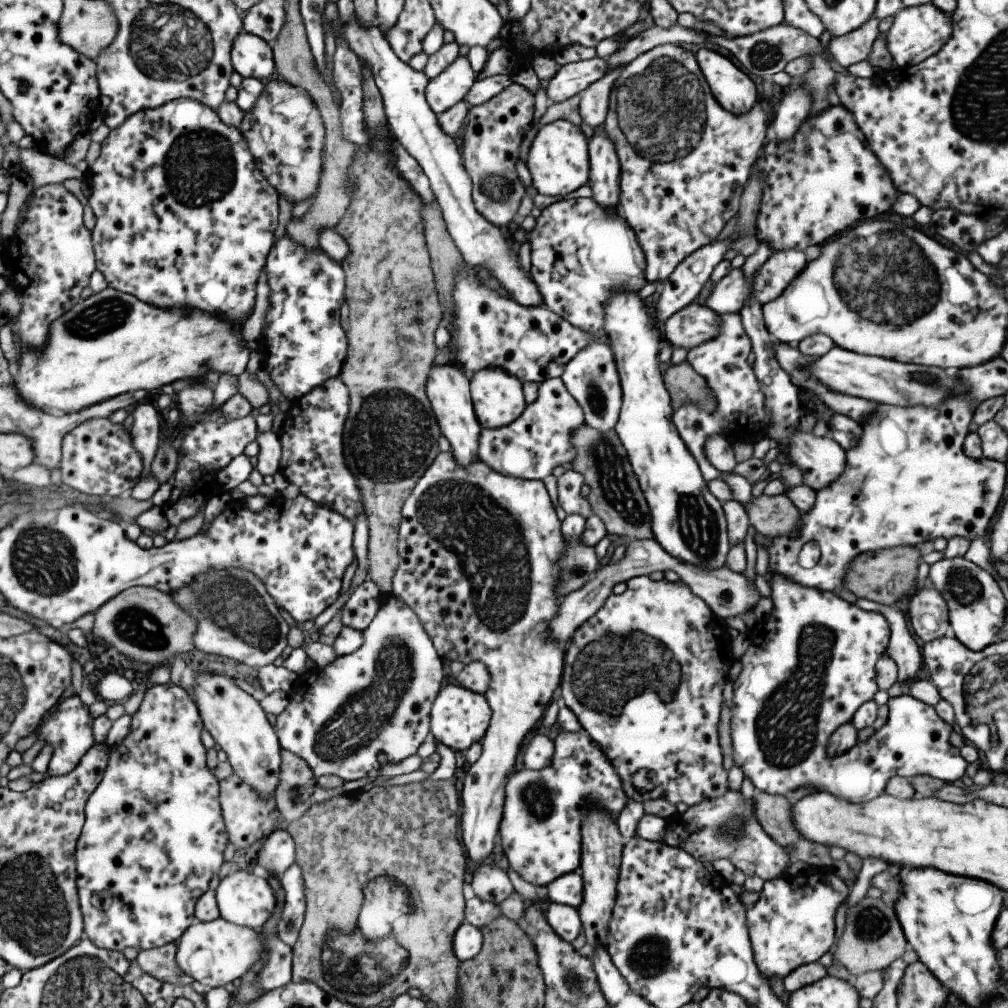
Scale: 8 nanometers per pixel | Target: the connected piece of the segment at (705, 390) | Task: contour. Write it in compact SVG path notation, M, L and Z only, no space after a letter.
M687 360L668 365L663 373L663 381L670 393L674 411L683 405L698 405L706 412L716 412L717 400L712 389Z

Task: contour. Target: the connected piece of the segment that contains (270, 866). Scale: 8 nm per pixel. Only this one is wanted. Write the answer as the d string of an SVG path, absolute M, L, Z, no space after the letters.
M288 831L269 834L258 852L258 867L279 879L290 866L295 864L294 839Z

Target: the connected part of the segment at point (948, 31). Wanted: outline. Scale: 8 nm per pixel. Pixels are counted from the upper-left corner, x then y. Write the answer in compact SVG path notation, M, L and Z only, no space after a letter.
M934 3L905 7L895 14L887 34L887 47L898 67L917 65L936 54L950 40L953 31L951 14L942 12Z

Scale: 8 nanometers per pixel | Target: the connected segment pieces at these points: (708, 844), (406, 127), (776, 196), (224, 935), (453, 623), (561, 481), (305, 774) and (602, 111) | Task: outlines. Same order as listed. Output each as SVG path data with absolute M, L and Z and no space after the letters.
M728 789L722 796L692 805L683 814L676 812L666 821L665 843L683 848L702 862L726 859L747 876L756 875L765 881L784 876L788 851L762 828L755 815L755 804L744 798L741 791Z
M328 1L325 4L323 22L324 25L330 22L335 36L346 41L352 52L357 54L357 58L372 71L383 98L387 124L397 141L420 163L420 168L429 178L431 191L442 211L448 232L462 253L465 265L487 268L521 305L544 305L537 284L520 270L518 259L510 254L513 240L504 236L499 227L490 224L475 209L472 198L473 184L464 168L461 152L458 152L452 137L438 124L437 114L427 103L425 90L429 78L424 71L412 69L408 63L396 56L378 24L363 25L355 14L349 21L339 24L339 10L335 2Z
M842 104L830 105L815 115L810 115L787 141L766 141L752 167L752 174L759 172L763 180L762 200L756 219L756 237L775 251L782 249L806 250L808 246L824 245L832 236L852 228L854 224L892 214L892 206L902 192L897 189L885 171L880 159L869 147L869 142L858 128L854 115Z
M218 917L210 922L198 921L184 931L177 942L176 960L181 971L202 986L233 988L261 959L264 950L259 931Z
M451 451L438 453L433 463L428 467L424 476L416 483L410 496L406 499L401 510L403 519L398 527L398 552L399 565L394 573L392 583L392 596L408 605L420 619L428 636L432 639L434 648L442 660L458 660L465 665L474 661L483 662L490 673L490 682L485 690L485 697L488 699L491 708L491 721L484 738L481 740L482 752L480 758L471 765L463 781L462 788L462 810L461 826L463 828L463 844L468 848L466 856L474 862L482 864L486 860L496 844L496 836L500 830L500 823L503 817L503 806L505 803L504 784L510 774L514 774L514 766L518 760L518 752L522 742L526 740L528 732L533 732L534 726L541 722L546 707L550 706L553 698L558 696L559 684L565 663L565 645L558 639L553 639L549 635L550 621L559 615L561 600L555 589L561 576L559 559L565 551L564 535L561 531L561 520L556 508L552 506L552 501L546 491L546 486L542 480L528 480L518 477L511 477L500 474L497 470L490 468L479 458L469 464L469 467L457 465L456 459Z
M567 470L557 478L557 493L559 505L565 514L581 514L585 519L591 517L591 506L587 498L582 497L582 486L585 484L585 478L578 471Z
M282 749L274 796L280 814L289 823L298 820L314 803L312 793L317 785L308 763L296 753Z
M620 65L606 71L606 74L601 79L593 82L580 93L581 100L578 104L580 116L594 130L600 129L605 123L609 109L610 93L624 67L624 65Z

